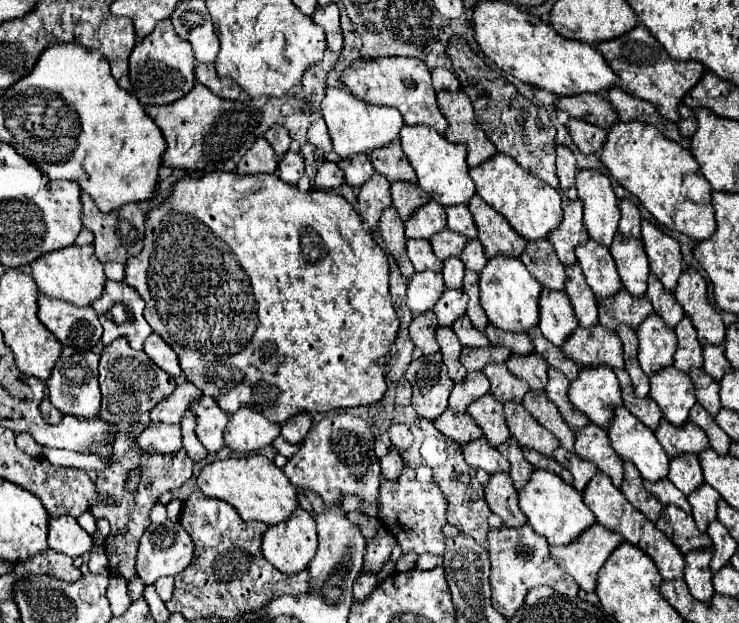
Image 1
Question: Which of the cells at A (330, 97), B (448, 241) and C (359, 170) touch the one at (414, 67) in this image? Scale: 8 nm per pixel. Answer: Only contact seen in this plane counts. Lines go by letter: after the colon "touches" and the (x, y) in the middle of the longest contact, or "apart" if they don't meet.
A: touches (375, 104)
B: apart
C: apart

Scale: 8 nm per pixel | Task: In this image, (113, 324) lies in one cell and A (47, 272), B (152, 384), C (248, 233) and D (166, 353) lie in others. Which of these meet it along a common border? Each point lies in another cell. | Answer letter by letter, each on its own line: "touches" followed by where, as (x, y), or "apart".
A: touches (100, 293)
B: touches (127, 342)
C: touches (144, 304)
D: touches (145, 340)

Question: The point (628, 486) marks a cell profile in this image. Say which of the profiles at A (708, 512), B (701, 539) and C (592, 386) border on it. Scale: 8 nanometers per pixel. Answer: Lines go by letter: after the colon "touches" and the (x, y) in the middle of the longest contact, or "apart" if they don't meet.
A: apart
B: touches (659, 514)
C: apart

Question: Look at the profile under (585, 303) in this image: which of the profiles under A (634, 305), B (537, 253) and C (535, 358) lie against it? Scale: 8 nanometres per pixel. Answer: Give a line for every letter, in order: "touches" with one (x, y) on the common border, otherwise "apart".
A: touches (597, 312)
B: touches (566, 277)
C: apart

